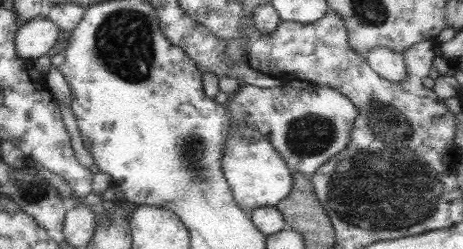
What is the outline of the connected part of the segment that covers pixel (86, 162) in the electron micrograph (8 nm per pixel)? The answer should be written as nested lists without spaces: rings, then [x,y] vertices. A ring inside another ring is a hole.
[[[49,67],[49,73],[45,75],[45,83],[49,87],[49,91],[55,95],[55,99],[61,103],[59,105],[59,113],[61,113],[61,121],[65,125],[65,131],[69,135],[69,145],[71,145],[71,151],[73,151],[73,157],[75,161],[85,167],[85,169],[93,169],[93,157],[91,153],[83,147],[81,143],[81,137],[79,137],[79,129],[77,129],[77,121],[75,121],[75,115],[73,111],[69,109],[71,105],[71,91],[69,91],[69,85],[67,81],[63,79],[61,71],[57,67]]]

